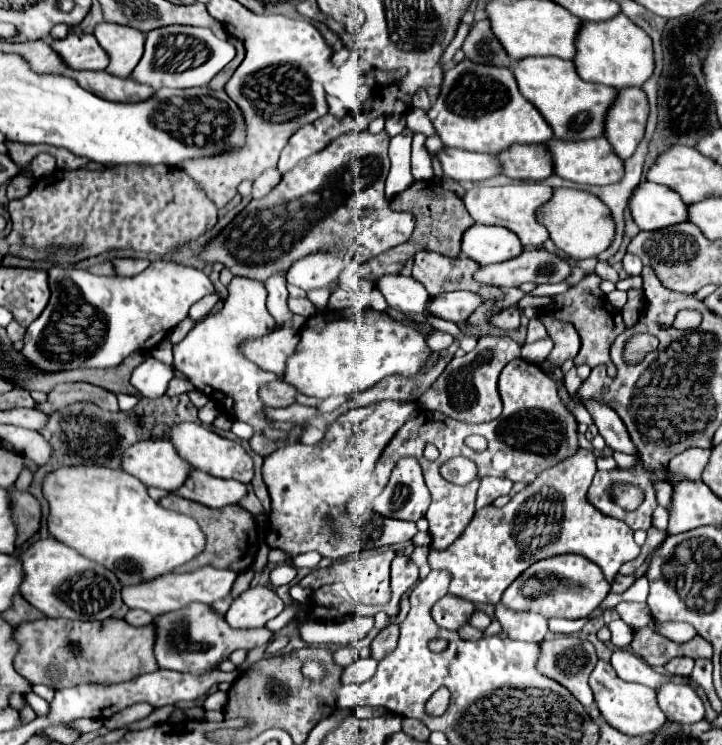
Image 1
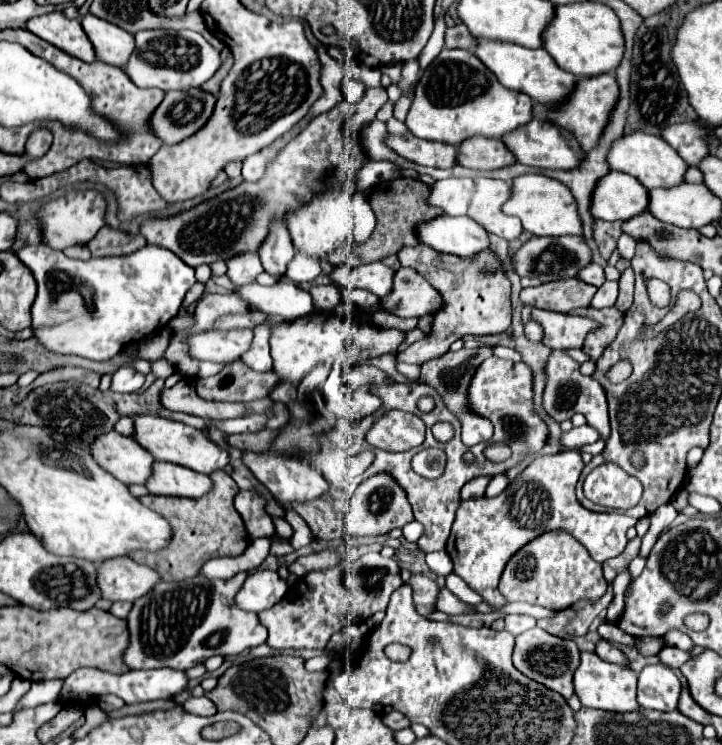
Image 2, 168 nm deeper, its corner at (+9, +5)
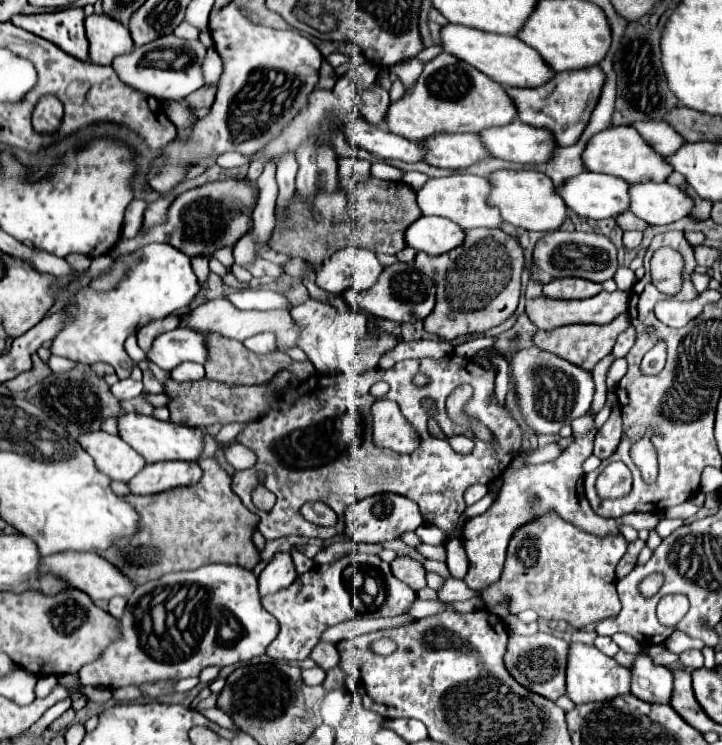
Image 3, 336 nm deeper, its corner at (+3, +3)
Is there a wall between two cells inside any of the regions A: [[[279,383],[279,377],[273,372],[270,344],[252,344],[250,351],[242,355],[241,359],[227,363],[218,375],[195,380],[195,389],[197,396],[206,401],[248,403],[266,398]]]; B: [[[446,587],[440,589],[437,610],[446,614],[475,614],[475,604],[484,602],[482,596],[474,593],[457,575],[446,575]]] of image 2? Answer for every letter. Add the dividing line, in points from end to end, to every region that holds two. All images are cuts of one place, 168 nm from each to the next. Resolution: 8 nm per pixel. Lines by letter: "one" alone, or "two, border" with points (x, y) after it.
A: two, border (240, 360), (253, 369), (262, 371), (272, 370)
B: two, border (445, 587), (463, 601), (472, 605)

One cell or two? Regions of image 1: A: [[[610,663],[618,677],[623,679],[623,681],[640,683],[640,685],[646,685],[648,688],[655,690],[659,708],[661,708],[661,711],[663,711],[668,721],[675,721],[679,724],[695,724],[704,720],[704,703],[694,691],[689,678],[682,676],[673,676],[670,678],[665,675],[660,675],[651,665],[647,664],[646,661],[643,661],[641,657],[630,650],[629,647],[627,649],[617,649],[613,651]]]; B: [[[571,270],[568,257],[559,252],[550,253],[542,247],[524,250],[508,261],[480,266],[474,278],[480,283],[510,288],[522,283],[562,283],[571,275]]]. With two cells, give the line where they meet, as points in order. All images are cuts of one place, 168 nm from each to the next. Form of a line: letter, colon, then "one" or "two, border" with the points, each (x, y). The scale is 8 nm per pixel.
A: two, border (690, 683), (669, 680), (662, 683), (655, 690)
B: one

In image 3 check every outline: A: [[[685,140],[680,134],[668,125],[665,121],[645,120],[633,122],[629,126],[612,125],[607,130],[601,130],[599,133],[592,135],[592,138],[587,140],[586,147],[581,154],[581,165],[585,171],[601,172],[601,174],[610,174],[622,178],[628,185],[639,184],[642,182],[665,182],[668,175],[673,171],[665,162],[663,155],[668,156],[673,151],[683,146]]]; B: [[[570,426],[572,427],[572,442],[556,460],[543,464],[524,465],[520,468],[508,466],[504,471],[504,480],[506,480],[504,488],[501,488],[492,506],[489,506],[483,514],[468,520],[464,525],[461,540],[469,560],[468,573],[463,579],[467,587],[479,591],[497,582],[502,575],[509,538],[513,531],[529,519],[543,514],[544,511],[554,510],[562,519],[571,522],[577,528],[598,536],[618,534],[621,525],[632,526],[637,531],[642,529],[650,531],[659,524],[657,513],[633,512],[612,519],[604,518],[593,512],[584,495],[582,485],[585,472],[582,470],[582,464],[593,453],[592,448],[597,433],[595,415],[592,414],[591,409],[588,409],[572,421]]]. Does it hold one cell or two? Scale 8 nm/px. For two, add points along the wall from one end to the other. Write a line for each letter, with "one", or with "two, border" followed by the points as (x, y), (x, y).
A: two, border (632, 125), (636, 132), (654, 150), (662, 155)
B: one

